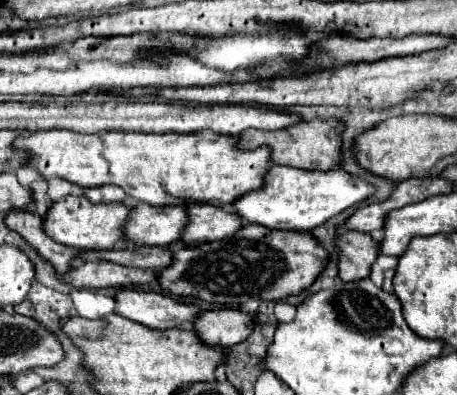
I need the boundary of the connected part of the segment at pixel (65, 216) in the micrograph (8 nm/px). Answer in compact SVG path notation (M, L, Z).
M64 196L60 200L56 200L46 216L44 216L44 232L64 244L64 246L70 246L70 248L78 248L78 250L112 250L118 246L118 242L122 240L124 244L124 238L122 238L122 226L128 218L128 212L130 208L126 204L92 204L86 196Z

